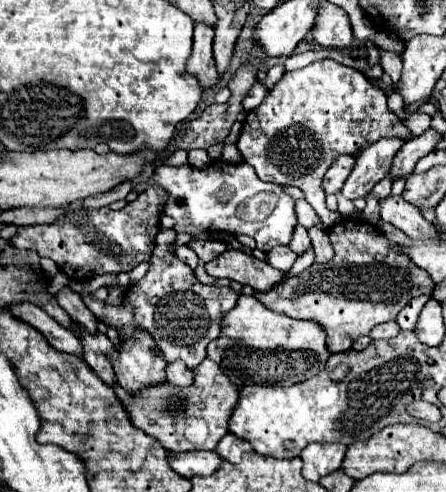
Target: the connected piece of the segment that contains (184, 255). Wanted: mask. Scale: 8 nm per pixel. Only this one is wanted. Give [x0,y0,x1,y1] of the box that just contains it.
[175,245,198,270]

